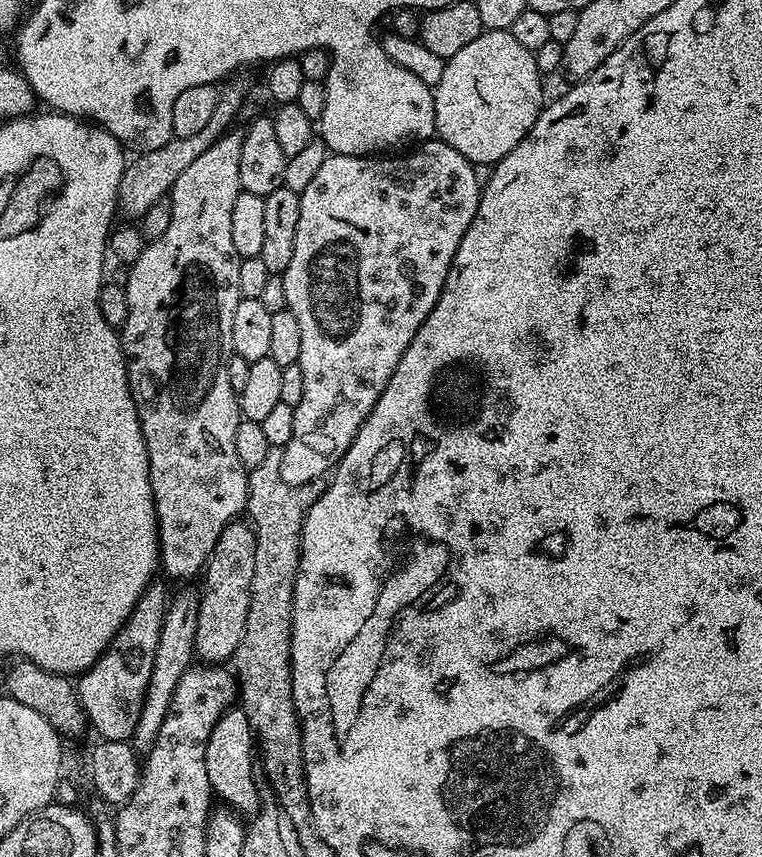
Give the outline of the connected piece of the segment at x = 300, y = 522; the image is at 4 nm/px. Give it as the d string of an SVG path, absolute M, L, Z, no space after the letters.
M269 447L266 459L248 473L247 519L256 534L254 578L250 586L249 610L245 632L234 655L234 675L238 681L238 700L249 722L256 722L252 735L274 736L274 740L294 726L294 740L300 737L300 720L296 716L292 693L292 603L294 582L300 569L300 536L310 506L324 492L323 479L302 486L290 486L280 477L279 448Z

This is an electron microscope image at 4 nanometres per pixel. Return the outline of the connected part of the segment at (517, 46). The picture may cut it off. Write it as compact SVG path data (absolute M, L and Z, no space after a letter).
M485 30L480 33L474 42L469 42L458 50L446 61L442 70L442 82L434 85L434 95L436 97L436 130L439 139L444 140L458 154L462 154L473 164L486 162L495 165L526 134L532 131L534 122L540 117L540 109L546 103L544 97L544 84L542 73L536 65L536 57L533 52L526 50L526 46L515 40L514 34L510 30Z

